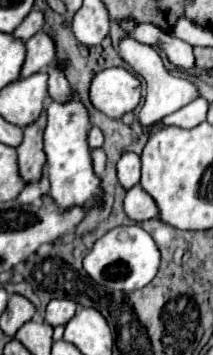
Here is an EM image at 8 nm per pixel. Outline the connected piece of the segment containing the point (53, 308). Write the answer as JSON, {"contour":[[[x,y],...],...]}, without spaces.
{"contour":[[[66,298],[50,300],[46,306],[46,322],[50,326],[64,326],[74,314],[76,314],[76,304]]]}

